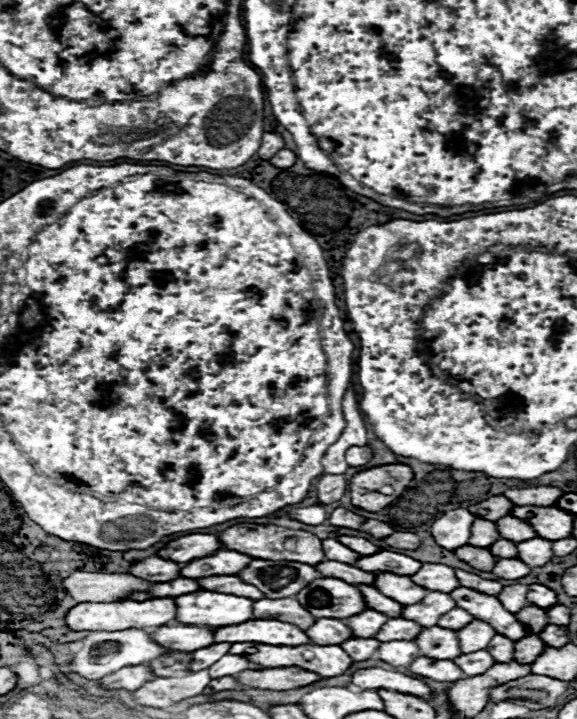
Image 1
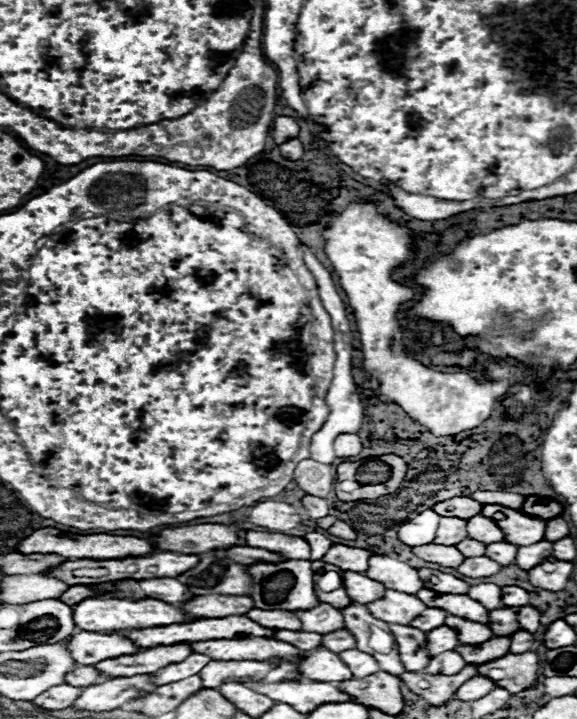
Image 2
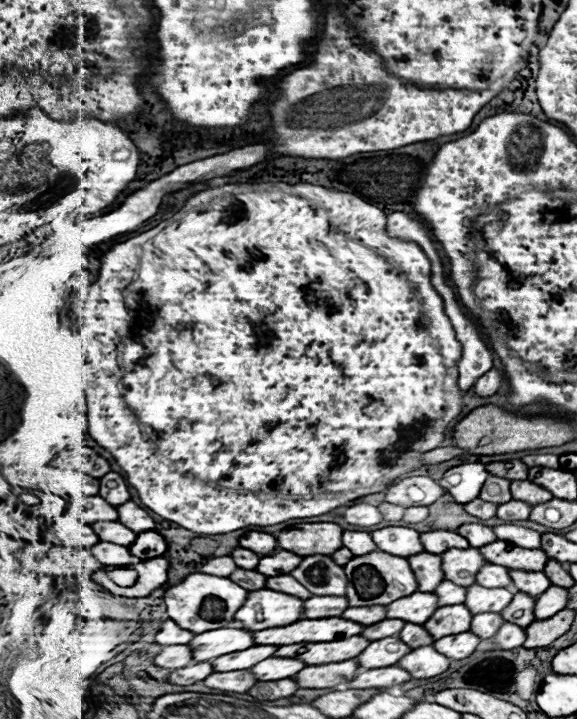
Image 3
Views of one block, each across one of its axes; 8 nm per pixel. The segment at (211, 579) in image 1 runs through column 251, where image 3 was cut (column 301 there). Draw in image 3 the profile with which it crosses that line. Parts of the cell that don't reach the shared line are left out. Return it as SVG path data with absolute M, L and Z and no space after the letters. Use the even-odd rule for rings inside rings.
M282 574L282 576L270 576L266 580L266 588L276 588L276 592L292 592L292 596L300 596L302 600L306 600L308 596L312 596L296 578L292 578L290 574Z

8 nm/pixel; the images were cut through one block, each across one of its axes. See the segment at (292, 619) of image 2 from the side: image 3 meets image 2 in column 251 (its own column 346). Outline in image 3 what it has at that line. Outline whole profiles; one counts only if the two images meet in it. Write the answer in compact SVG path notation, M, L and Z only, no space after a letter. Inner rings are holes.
M362 606L362 608L348 608L342 614L346 620L356 620L360 624L376 624L386 618L386 606Z

